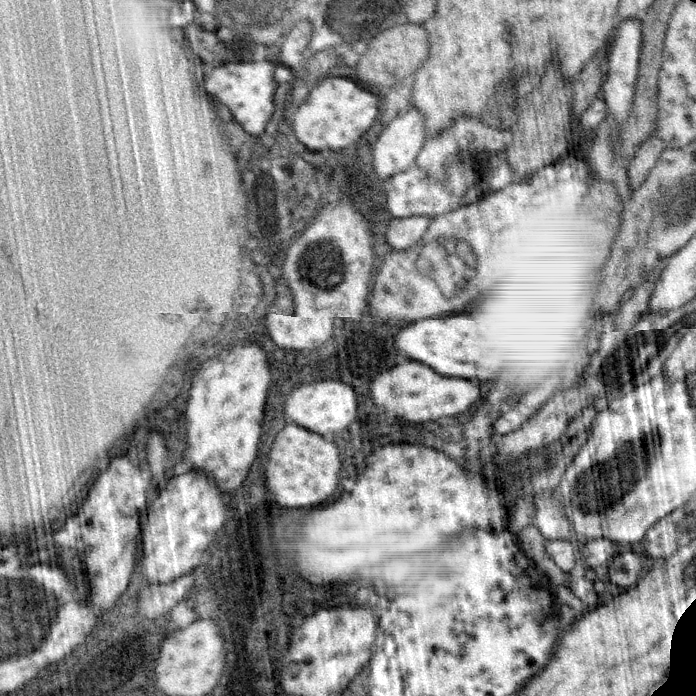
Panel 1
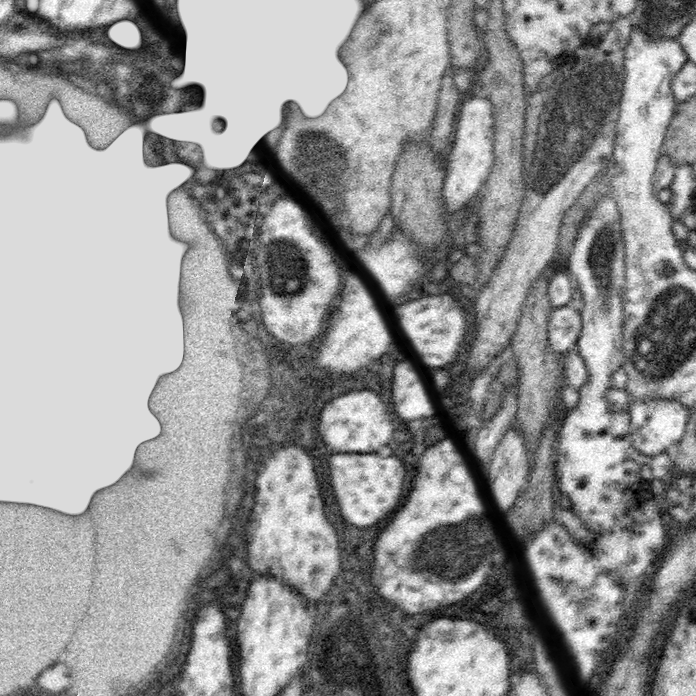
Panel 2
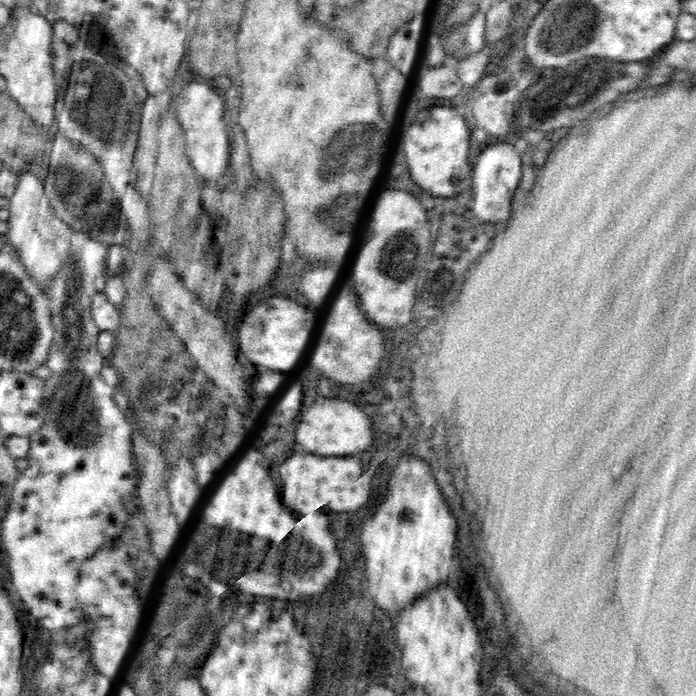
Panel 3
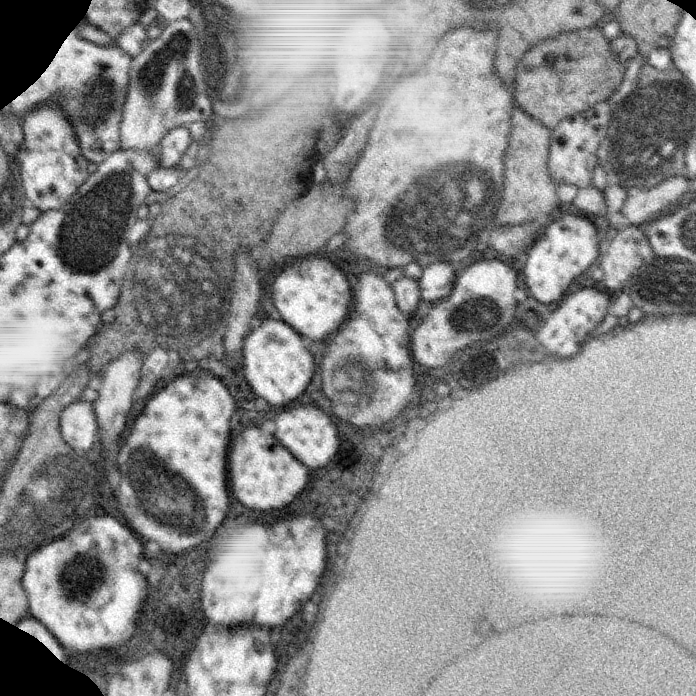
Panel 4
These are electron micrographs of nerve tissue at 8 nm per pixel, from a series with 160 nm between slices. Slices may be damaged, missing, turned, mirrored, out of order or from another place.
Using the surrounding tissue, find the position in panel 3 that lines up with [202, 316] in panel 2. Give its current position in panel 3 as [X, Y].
[489, 343]

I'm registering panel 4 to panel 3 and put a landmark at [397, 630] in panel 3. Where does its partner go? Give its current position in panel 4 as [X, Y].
[214, 614]

